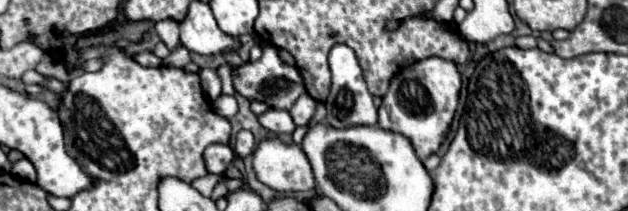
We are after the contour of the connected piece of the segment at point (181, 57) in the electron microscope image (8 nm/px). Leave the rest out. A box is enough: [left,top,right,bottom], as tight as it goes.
[164,46,190,68]

